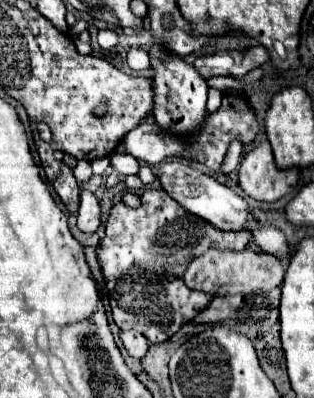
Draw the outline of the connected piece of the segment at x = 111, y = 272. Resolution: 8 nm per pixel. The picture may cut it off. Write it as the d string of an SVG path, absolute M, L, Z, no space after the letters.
M146 189L140 199L142 205L136 209L122 201L112 207L106 235L98 247L98 261L106 279L114 323L122 331L140 331L150 343L162 343L212 299L206 293L186 289L180 271L210 247L244 249L252 239L252 231L220 231L208 221L186 213L162 189Z

